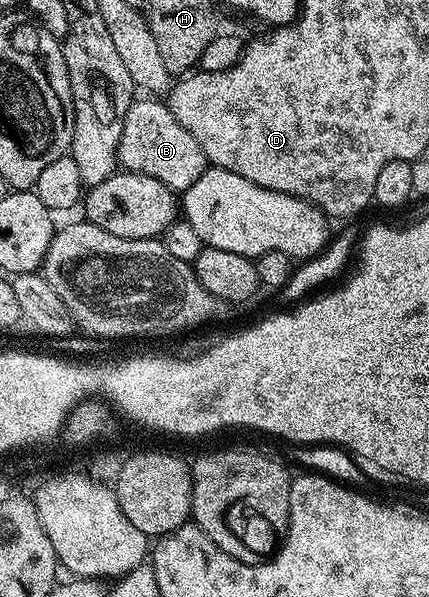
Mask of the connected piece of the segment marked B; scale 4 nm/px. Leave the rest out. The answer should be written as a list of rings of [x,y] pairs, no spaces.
[[[159,98],[132,99],[125,114],[125,126],[121,130],[119,164],[128,172],[147,174],[157,182],[169,186],[172,192],[182,194],[208,168],[207,156],[197,146],[197,138],[173,118],[166,103]]]

